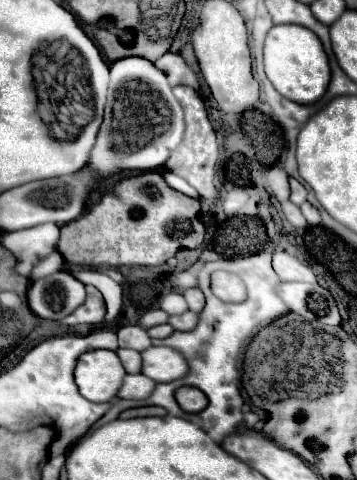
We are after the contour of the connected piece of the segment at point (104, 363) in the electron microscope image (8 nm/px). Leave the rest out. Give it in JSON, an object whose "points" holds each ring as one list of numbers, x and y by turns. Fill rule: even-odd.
{"points":[[112,350,84,352,74,370,76,386,90,402,110,402,122,386,124,376,126,372]]}

